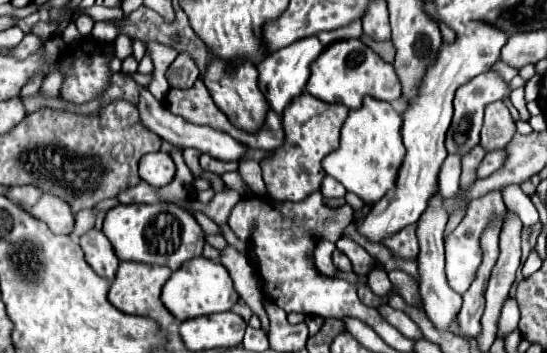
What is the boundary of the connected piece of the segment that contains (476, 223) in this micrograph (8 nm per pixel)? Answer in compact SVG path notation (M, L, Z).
M489 192L481 200L471 202L471 206L467 206L467 214L461 220L461 224L445 240L445 258L447 258L445 274L447 274L447 282L459 294L463 294L469 288L469 284L475 278L475 272L479 268L479 262L483 258L481 256L481 248L479 248L479 236L481 236L481 232L485 230L485 226L489 224L489 220L491 220L493 214L505 214L503 198L501 200L497 200L497 198L501 198L499 192Z

